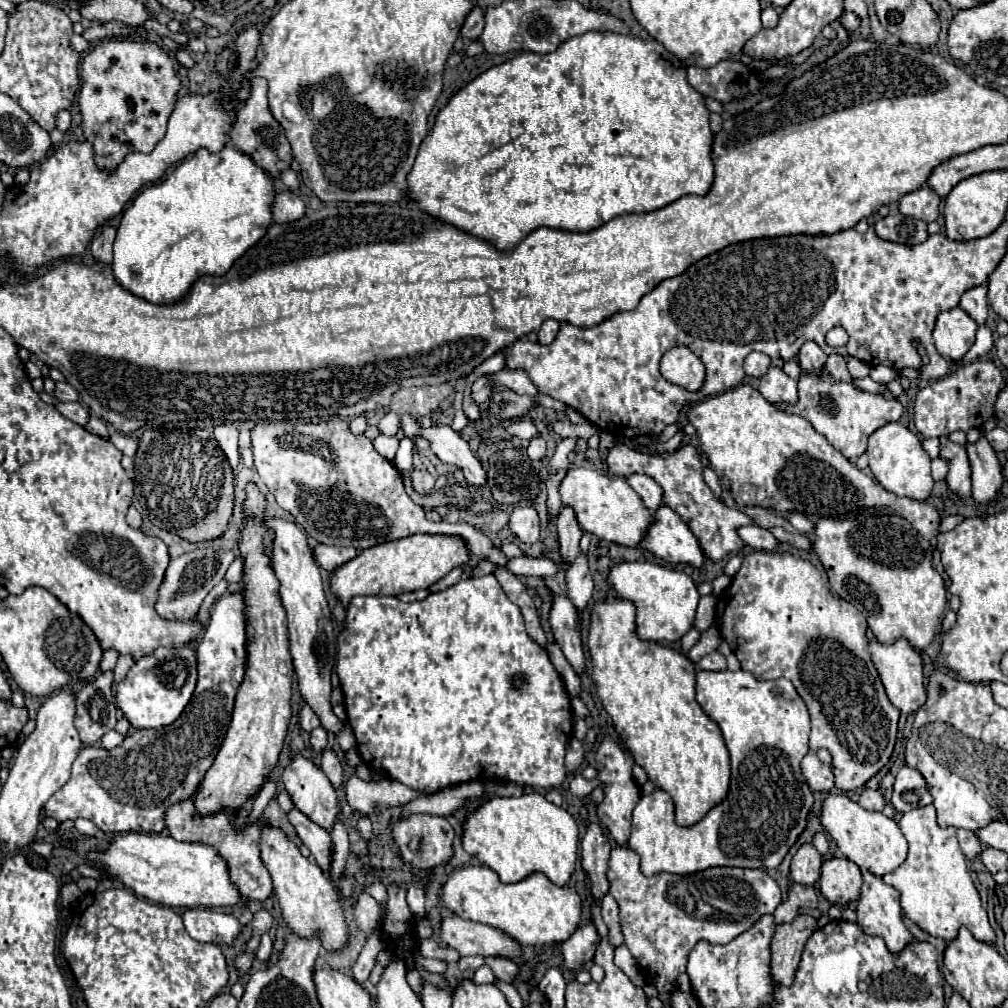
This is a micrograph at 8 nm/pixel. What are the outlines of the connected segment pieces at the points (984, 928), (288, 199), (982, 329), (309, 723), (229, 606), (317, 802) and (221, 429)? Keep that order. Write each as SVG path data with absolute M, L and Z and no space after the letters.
M934 805L904 813L898 825L908 841L908 857L896 871L884 875L882 879L900 891L904 915L928 935L944 941L956 939L958 929L964 925L978 941L994 943L994 931L980 903L980 895L970 879L966 857L956 841L956 827L938 827Z
M282 191L274 195L274 203L272 203L272 221L276 223L288 223L288 221L296 221L300 217L304 217L306 207L302 203L302 199L292 193L292 191Z
M980 325L978 333L976 333L976 341L970 347L970 351L962 357L962 361L964 363L972 363L978 357L984 357L990 351L990 347L992 347L992 331L990 331L988 325Z
M306 705L306 707L300 711L300 727L302 727L306 733L310 733L310 731L314 731L318 725L320 725L318 717L316 717L314 711Z
M242 589L222 595L214 603L210 623L196 647L198 683L184 713L168 727L132 731L110 751L92 745L82 747L72 765L72 777L62 787L62 797L50 797L44 803L48 817L60 823L78 817L94 819L104 833L164 831L166 807L192 797L226 737L234 697L246 673L248 635L244 609Z
M296 757L284 769L282 779L296 809L300 809L306 817L312 817L312 821L322 829L332 831L332 825L340 817L340 803L322 769L304 757Z
M234 423L218 425L214 429L214 439L218 441L220 449L226 453L226 459L232 465L232 469L236 469L236 465L240 461L240 455L238 455L238 429L236 429L236 425Z

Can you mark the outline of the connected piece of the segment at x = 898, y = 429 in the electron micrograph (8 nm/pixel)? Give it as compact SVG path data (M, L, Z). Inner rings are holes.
M892 421L880 429L876 429L870 437L868 437L868 449L866 455L870 459L870 471L872 475L878 479L878 483L898 495L898 497L914 497L924 501L930 491L932 491L932 475L930 475L930 455L924 451L922 441L916 437L916 433L912 433L906 425L902 425L900 421Z

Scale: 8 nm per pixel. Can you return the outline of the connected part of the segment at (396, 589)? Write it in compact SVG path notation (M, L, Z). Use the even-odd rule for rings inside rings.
M410 535L396 541L386 541L364 549L360 555L348 563L336 567L330 573L330 589L334 597L348 607L350 599L356 595L400 595L408 591L428 589L432 583L440 581L448 571L468 561L466 543L460 537L448 535Z

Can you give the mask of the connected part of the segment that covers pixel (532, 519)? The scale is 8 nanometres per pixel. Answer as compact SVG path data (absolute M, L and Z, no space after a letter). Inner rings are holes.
M518 505L510 513L510 531L522 541L522 543L536 543L540 537L540 519L534 509L534 505Z

